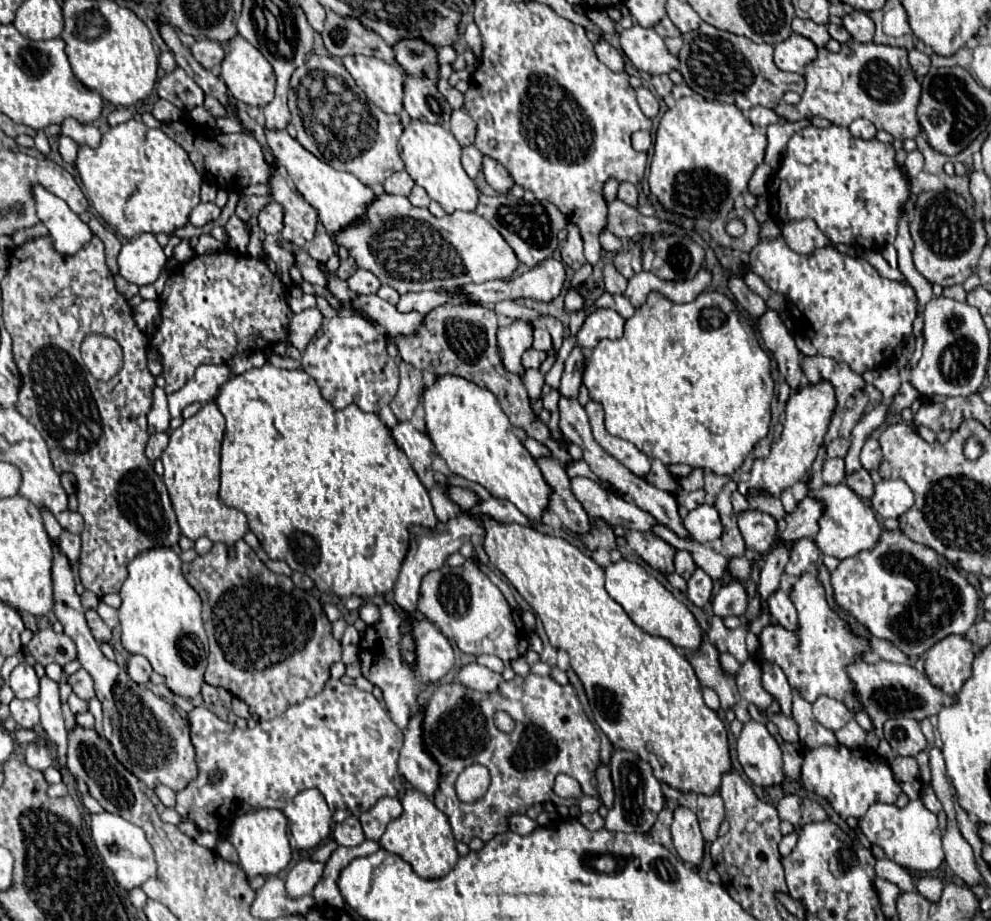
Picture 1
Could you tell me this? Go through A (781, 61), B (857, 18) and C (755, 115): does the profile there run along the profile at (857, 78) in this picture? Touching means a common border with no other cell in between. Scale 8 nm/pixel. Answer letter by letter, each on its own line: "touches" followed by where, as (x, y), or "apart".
A: touches (810, 61)
B: touches (860, 42)
C: touches (780, 115)

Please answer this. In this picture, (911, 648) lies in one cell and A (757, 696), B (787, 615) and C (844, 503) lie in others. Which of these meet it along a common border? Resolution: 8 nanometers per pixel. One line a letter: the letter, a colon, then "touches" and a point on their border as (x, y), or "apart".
A: apart
B: apart
C: touches (864, 550)

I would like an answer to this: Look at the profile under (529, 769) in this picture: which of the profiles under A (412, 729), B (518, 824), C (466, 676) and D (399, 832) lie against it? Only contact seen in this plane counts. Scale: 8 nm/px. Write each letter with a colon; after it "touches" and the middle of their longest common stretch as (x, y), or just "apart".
A: touches (430, 753)
B: touches (513, 814)
C: touches (475, 691)
D: touches (446, 818)

